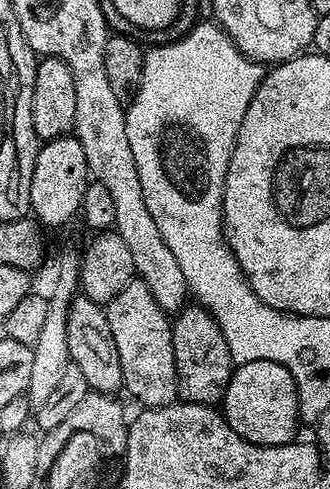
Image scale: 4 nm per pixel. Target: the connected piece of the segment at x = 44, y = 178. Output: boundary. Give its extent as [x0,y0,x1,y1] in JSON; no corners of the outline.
[30,134,90,229]

